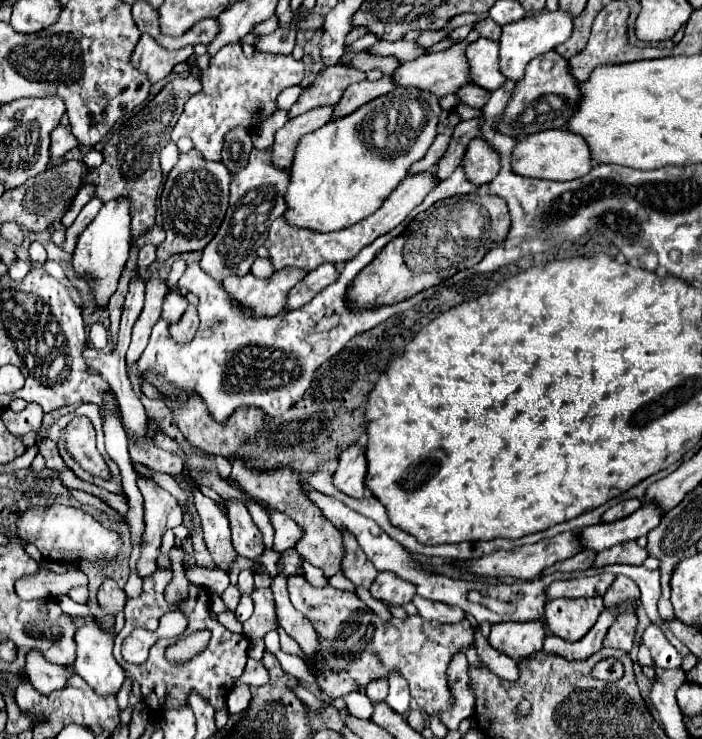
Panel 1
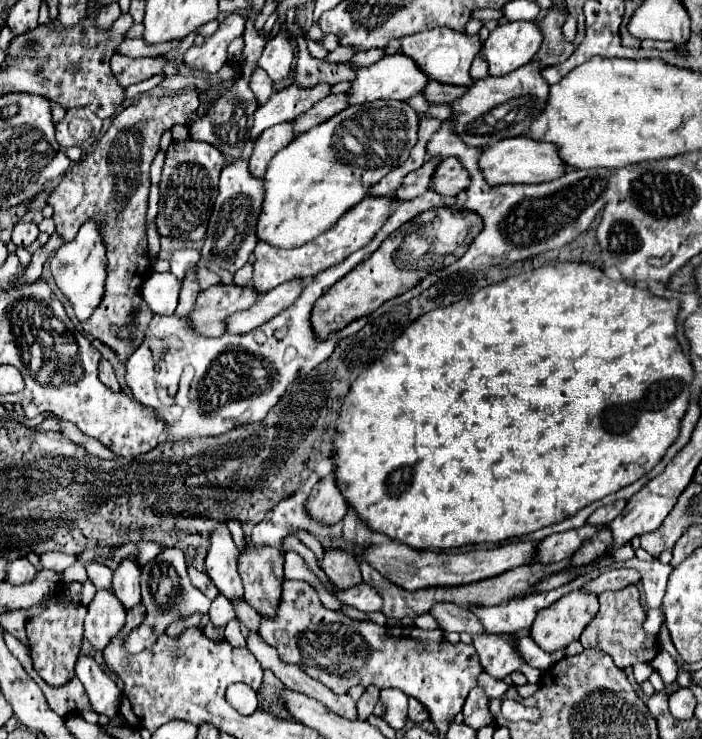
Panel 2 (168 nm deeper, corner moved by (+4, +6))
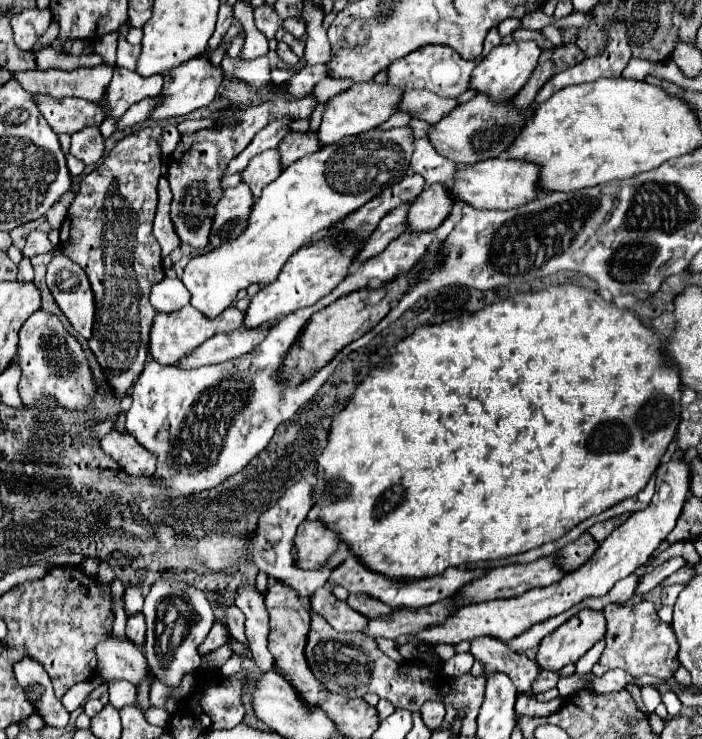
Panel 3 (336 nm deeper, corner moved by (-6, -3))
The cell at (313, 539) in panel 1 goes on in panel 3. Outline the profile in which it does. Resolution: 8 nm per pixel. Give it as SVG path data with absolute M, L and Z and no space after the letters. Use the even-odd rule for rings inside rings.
M348 595L348 601L346 601L354 611L366 615L368 619L376 619L380 615L390 615L390 607L374 597L368 597L368 595Z

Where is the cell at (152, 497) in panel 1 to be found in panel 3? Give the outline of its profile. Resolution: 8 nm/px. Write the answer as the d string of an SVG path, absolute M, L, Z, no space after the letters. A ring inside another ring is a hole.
M134 613L128 617L126 623L126 637L132 639L136 645L144 643L144 633L146 633L146 621L142 613Z

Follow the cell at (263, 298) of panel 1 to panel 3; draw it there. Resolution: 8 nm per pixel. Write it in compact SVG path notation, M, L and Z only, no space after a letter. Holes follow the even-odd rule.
M186 305L184 309L176 313L158 313L154 319L154 327L150 331L150 355L158 359L160 363L180 363L194 349L198 349L210 335L228 333L228 331L242 329L242 327L244 327L244 311L236 309L234 305L230 305L226 311L222 311L214 319L202 315L192 305Z

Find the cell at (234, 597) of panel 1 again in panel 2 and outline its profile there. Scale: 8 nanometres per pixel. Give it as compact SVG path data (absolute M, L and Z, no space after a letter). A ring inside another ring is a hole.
M222 594L212 602L208 614L210 614L210 622L212 622L212 626L216 626L216 628L226 626L230 620L236 618L236 612L234 612L232 604L230 604Z

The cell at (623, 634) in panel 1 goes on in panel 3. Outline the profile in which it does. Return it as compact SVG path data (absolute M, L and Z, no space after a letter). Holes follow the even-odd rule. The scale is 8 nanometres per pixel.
M642 601L636 605L618 605L610 603L604 607L604 615L608 621L608 633L606 633L606 649L598 663L594 665L594 675L604 675L610 669L624 669L632 677L640 675L654 675L658 679L668 679L678 669L678 641L670 625L666 625L652 601Z

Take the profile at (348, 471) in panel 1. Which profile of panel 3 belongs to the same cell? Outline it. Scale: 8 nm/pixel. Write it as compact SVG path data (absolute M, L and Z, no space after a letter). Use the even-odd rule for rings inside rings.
M306 519L296 533L296 561L304 569L316 569L340 547L340 537L320 519Z

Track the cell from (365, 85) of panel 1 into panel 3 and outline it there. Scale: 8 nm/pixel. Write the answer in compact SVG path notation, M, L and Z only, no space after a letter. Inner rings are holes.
M290 131L290 135L286 135L286 139L282 139L278 149L282 155L282 167L288 167L296 159L320 149L318 131L304 131L304 133Z

